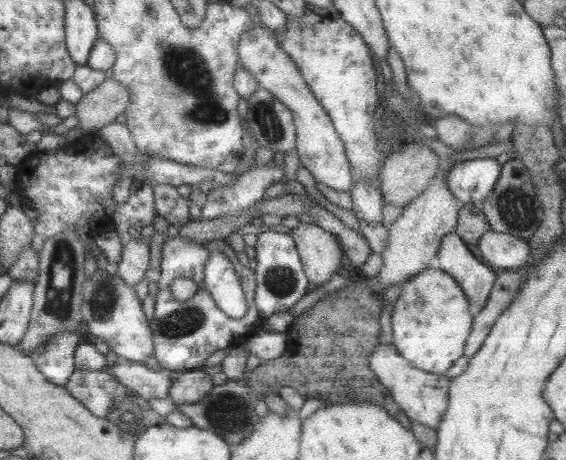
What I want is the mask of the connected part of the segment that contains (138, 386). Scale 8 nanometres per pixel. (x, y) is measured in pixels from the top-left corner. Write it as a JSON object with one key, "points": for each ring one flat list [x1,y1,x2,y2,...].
{"points":[[120,356,108,366,108,373,126,389,146,401,169,396,168,390,173,381,173,376,167,369,153,372,143,363,132,363]]}

